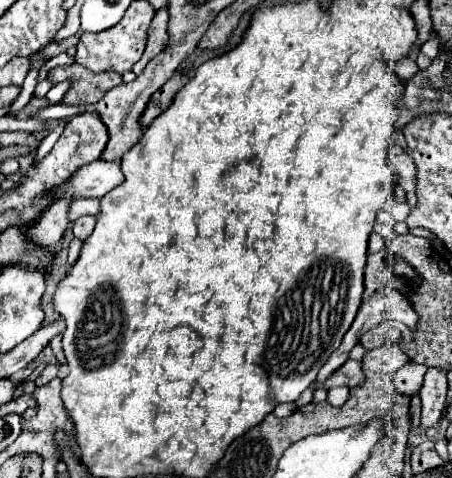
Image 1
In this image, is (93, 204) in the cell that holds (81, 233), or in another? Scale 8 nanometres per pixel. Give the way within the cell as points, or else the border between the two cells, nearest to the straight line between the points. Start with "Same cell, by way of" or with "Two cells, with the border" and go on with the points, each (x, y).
Two cells, with the border (71, 223), (74, 223), (79, 217), (82, 217), (83, 215), (96, 216)

